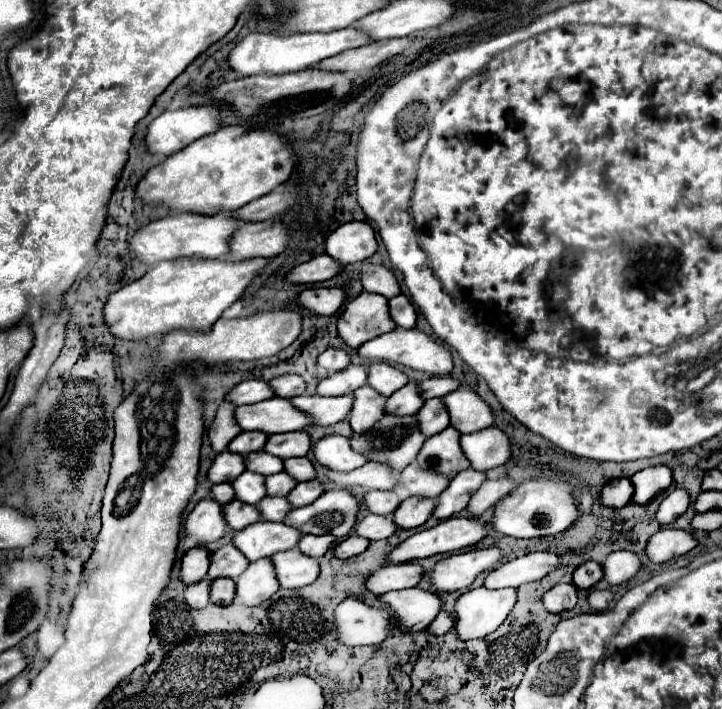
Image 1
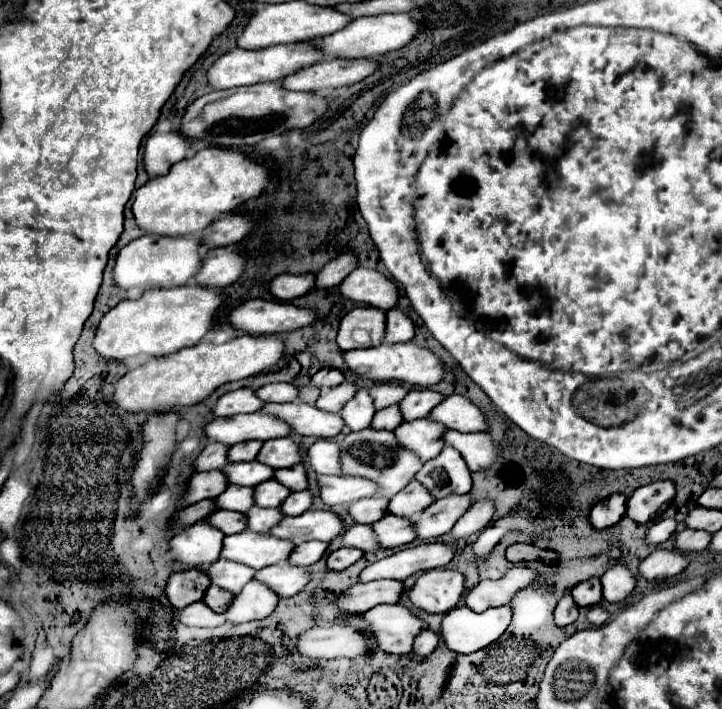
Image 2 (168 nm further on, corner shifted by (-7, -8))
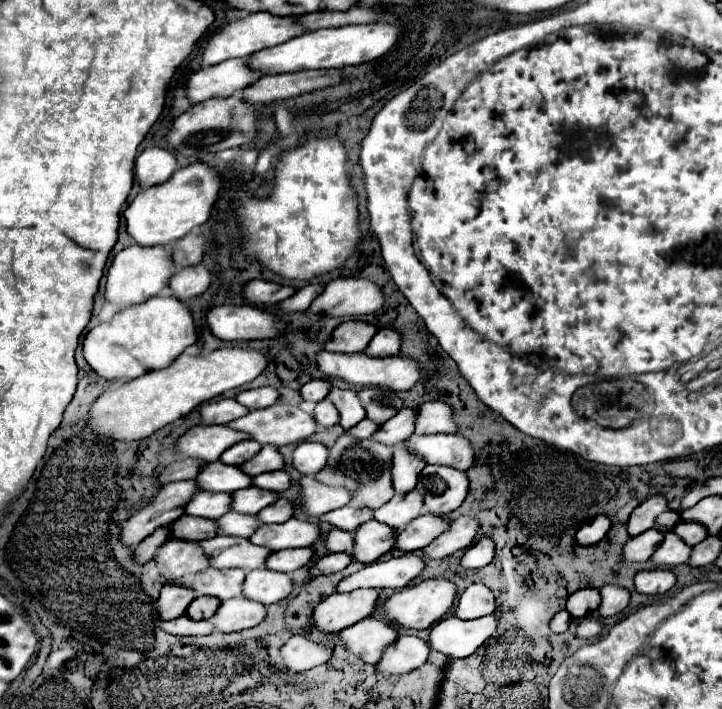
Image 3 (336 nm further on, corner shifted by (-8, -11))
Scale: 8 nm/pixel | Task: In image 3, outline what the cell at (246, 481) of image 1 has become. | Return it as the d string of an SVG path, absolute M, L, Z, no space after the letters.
M199 491L185 505L185 515L205 517L205 519L217 519L219 515L223 515L227 511L229 511L229 493Z

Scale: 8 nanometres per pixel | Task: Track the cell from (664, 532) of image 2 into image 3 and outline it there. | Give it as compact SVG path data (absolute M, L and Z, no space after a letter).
M649 529L649 531L641 533L639 537L631 537L623 547L623 561L627 561L627 563L647 561L653 555L655 547L661 543L661 539L663 539L663 535L655 529Z

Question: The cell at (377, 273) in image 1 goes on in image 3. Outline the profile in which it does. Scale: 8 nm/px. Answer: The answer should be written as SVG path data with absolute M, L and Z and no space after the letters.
M341 277L325 285L325 291L311 303L309 311L327 317L355 317L375 313L381 303L383 295L375 283L359 277Z

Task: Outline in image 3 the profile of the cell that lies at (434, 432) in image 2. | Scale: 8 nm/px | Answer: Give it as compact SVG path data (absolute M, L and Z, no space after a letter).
M397 445L393 449L393 465L391 465L391 479L393 479L395 493L403 495L413 491L423 467L425 463L421 463L415 455L409 455L409 451Z

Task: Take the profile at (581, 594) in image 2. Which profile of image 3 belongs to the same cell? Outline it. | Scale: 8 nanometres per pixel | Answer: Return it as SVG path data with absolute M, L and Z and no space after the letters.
M581 589L567 599L567 611L573 619L579 619L593 613L599 607L599 603L601 603L601 595L597 589Z

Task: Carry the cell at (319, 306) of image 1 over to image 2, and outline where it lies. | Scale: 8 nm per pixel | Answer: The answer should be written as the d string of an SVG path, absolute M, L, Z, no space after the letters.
M248 300L230 312L230 322L234 328L246 330L248 334L278 334L290 332L302 326L308 326L316 320L316 312L310 308L298 308L286 302L268 302L268 300Z

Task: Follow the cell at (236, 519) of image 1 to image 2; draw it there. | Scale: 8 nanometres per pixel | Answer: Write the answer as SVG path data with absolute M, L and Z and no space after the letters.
M216 510L212 516L208 516L208 522L224 534L238 534L246 530L246 516L232 510Z

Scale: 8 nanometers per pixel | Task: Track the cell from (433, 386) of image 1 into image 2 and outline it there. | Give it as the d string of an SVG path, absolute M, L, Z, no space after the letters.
M412 390L412 392L408 392L406 398L400 402L404 422L416 420L416 418L426 418L432 412L432 408L436 404L440 404L444 398L446 398L444 394L434 392L434 390Z

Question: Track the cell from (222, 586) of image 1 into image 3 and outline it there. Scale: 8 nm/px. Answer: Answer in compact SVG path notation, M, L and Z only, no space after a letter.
M197 597L197 599L193 599L191 605L187 607L185 615L189 615L189 617L195 619L195 621L209 619L209 617L217 611L219 605L221 605L219 599L213 599L213 597Z

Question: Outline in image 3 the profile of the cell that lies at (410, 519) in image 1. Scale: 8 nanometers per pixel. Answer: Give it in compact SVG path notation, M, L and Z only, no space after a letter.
M371 519L369 523L357 527L351 557L359 563L373 563L393 547L393 539L395 533L391 527L385 527L383 523Z

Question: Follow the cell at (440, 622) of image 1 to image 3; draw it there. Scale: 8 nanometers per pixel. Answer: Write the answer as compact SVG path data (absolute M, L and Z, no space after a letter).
M401 635L395 643L383 649L381 659L377 661L377 669L385 675L403 675L427 661L429 645L415 635Z

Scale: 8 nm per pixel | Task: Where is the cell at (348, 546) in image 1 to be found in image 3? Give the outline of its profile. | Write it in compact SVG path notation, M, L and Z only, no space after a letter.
M327 553L311 567L309 573L313 577L317 577L317 575L331 575L331 573L337 573L337 571L345 569L349 563L351 563L351 555L349 553Z

